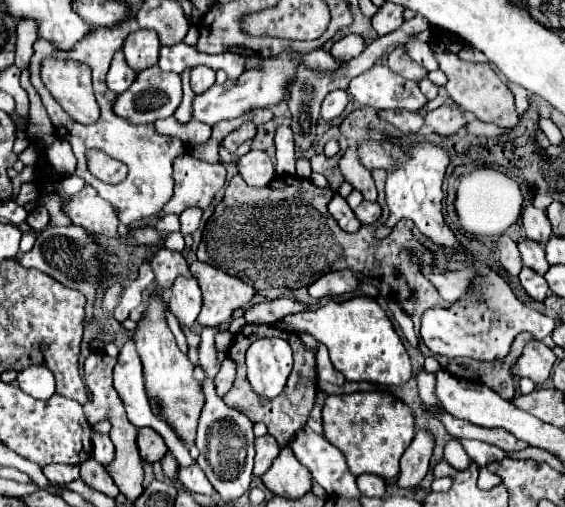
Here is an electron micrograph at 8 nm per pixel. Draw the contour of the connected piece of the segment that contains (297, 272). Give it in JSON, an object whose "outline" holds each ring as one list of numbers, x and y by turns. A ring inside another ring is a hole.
{"outline":[[375,169,372,172,372,176,375,179,375,185,378,190,377,202,382,207,382,216,375,224,363,226,357,234,347,234,329,216,327,204,331,202,331,194,333,194,329,188,317,188,309,180,297,180,295,176,277,176,271,184,267,184,267,188,251,188,251,186,247,186,243,182,243,178,238,173,227,184,223,200,215,206,213,216,205,224,203,238,201,238,201,244,197,248,197,258,201,262,207,262,207,264,227,272,227,274,233,274,233,276,241,278,245,284,251,284,255,290,277,288,277,286,285,286,289,290,295,290,295,288,313,284,319,276,323,276,323,274,327,274,331,270,345,270,345,268,353,270,357,274,385,278,385,282,389,282,389,286,391,286,391,292,397,296,397,302,401,304,405,314,415,322,415,330,419,332,419,324,421,324,423,312,427,308,431,308,431,306,443,304,443,300,441,300,439,292,435,290,435,286,417,268,419,262,425,262,425,264,433,262,431,260,431,252,425,250,419,244,419,240,413,236,411,220,397,222,387,238,383,238,383,240,375,238,377,226,383,226,387,222,389,210,387,210,384,190,387,179,386,171],[395,270,401,272,399,278,393,276]]}

